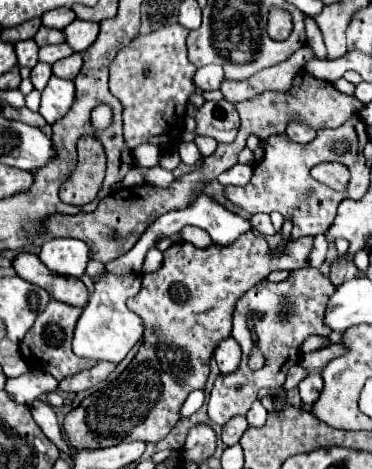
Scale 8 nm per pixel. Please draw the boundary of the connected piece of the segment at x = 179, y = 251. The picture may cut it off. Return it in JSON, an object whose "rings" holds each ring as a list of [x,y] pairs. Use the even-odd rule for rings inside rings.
{"rings":[[[253,230],[243,232],[233,244],[221,246],[211,244],[209,248],[197,248],[189,242],[173,244],[163,252],[165,260],[159,272],[143,274],[141,292],[127,300],[127,308],[141,316],[145,332],[143,344],[139,352],[131,360],[131,364],[121,372],[121,376],[109,382],[103,390],[87,396],[77,408],[73,408],[65,416],[65,436],[69,444],[77,450],[83,448],[107,448],[117,446],[121,442],[159,442],[165,438],[171,428],[181,418],[181,406],[187,400],[189,392],[197,388],[205,388],[209,376],[209,360],[217,348],[217,344],[231,336],[231,320],[233,308],[237,300],[255,284],[265,280],[271,270],[297,270],[309,266],[309,254],[313,250],[313,236],[303,236],[299,240],[291,240],[281,256],[273,256],[267,240]],[[183,356],[187,358],[187,370],[183,370]]]}

